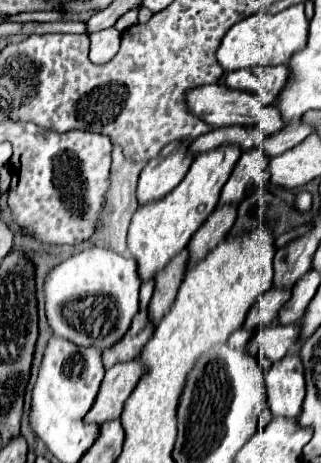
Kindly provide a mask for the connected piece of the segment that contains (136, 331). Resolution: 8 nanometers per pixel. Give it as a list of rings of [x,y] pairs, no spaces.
[[[146,310],[138,312],[130,324],[130,330],[124,334],[122,342],[116,342],[114,346],[110,346],[110,350],[102,350],[102,360],[104,366],[110,368],[116,362],[128,362],[128,360],[136,360],[142,346],[150,340],[150,336],[154,334],[154,324],[150,322]]]

